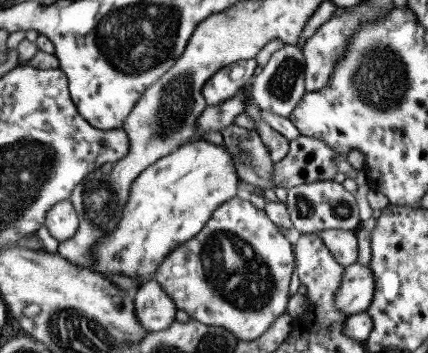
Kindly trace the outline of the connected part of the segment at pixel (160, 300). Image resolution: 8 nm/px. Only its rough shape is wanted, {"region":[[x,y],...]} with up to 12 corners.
{"region":[[150,278],[132,293],[134,316],[148,331],[174,321],[176,308]]}

